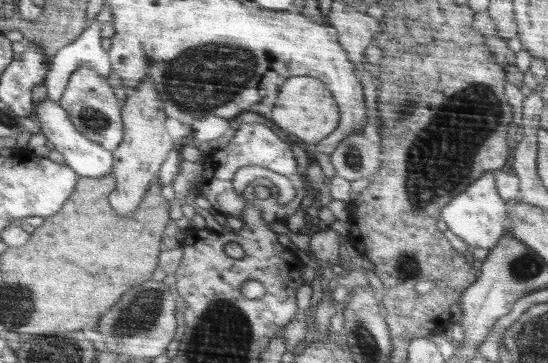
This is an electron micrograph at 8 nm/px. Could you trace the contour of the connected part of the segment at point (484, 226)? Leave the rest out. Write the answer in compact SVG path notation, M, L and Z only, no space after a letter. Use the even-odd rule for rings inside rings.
M492 172L485 173L480 179L472 183L460 195L443 209L441 219L449 226L449 230L465 241L471 249L482 247L492 249L503 237L508 221L508 206L498 193L495 177Z

